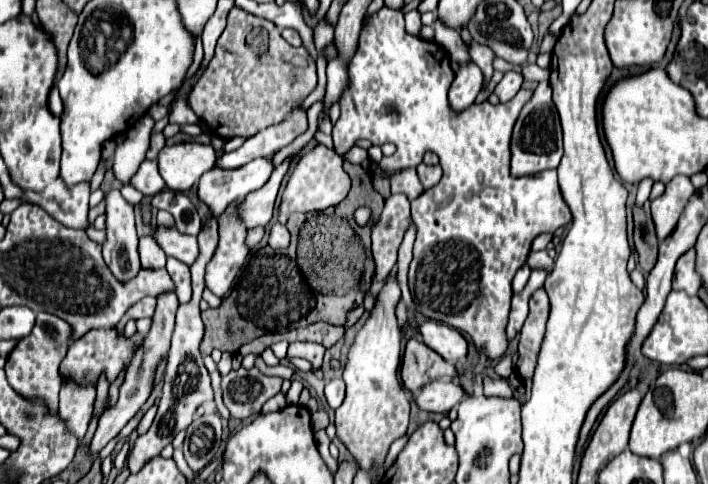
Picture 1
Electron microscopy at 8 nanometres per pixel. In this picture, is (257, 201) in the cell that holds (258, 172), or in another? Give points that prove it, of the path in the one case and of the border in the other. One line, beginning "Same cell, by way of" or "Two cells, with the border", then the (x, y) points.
Two cells, with the border (243, 199), (248, 194), (254, 192), (254, 190), (262, 188), (268, 182), (275, 169)

